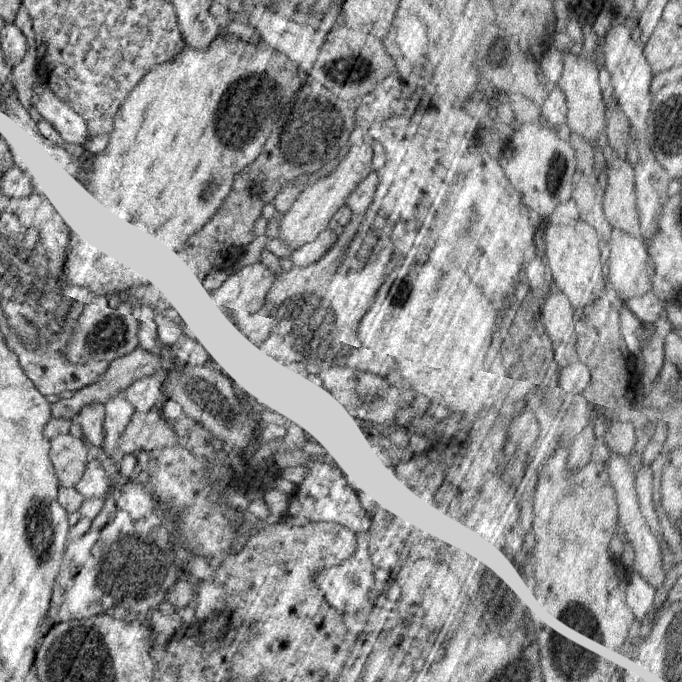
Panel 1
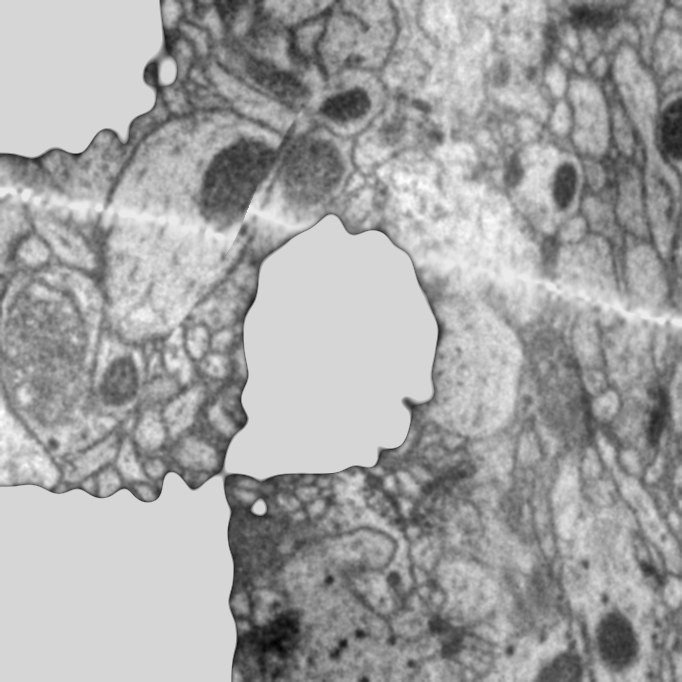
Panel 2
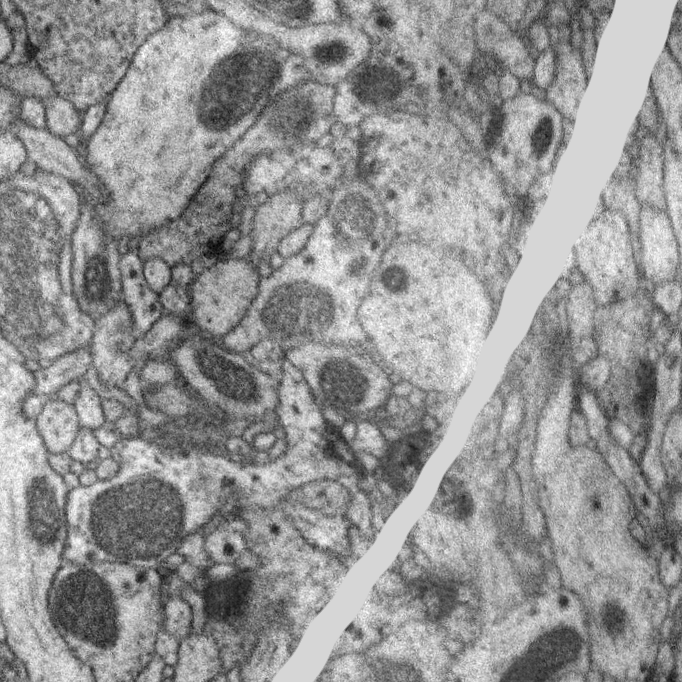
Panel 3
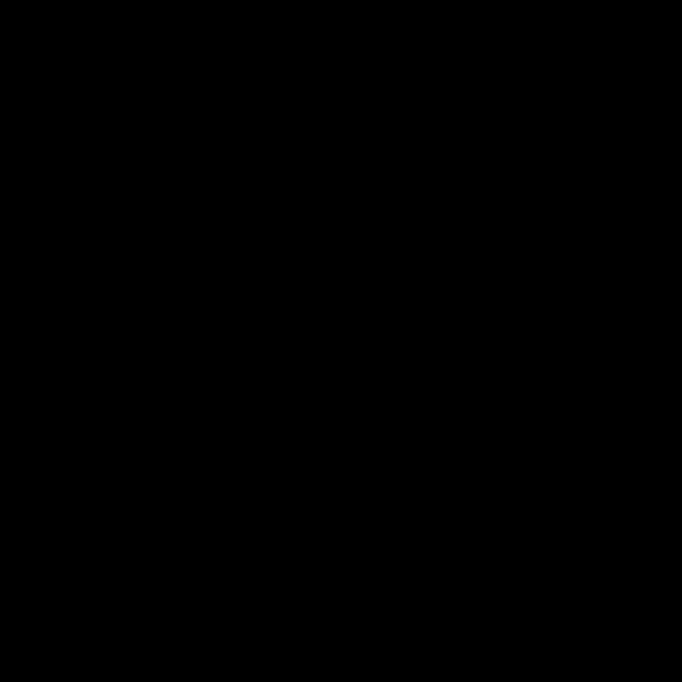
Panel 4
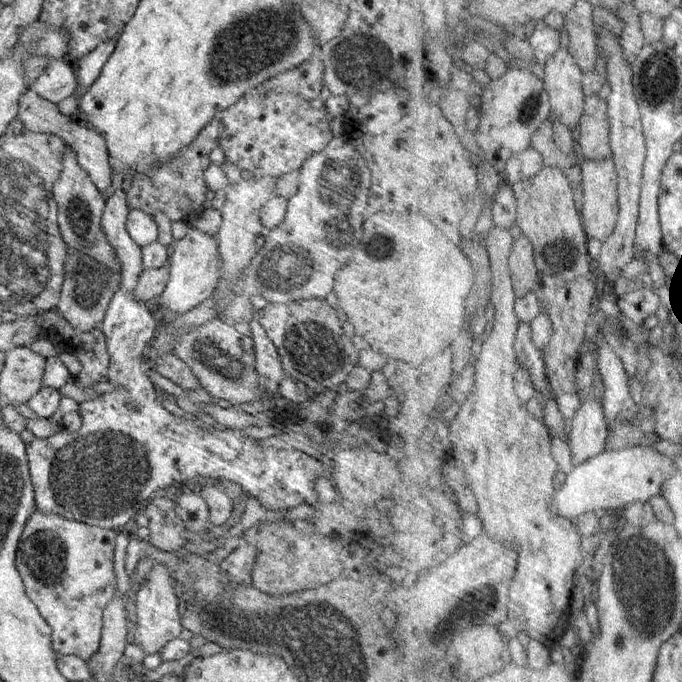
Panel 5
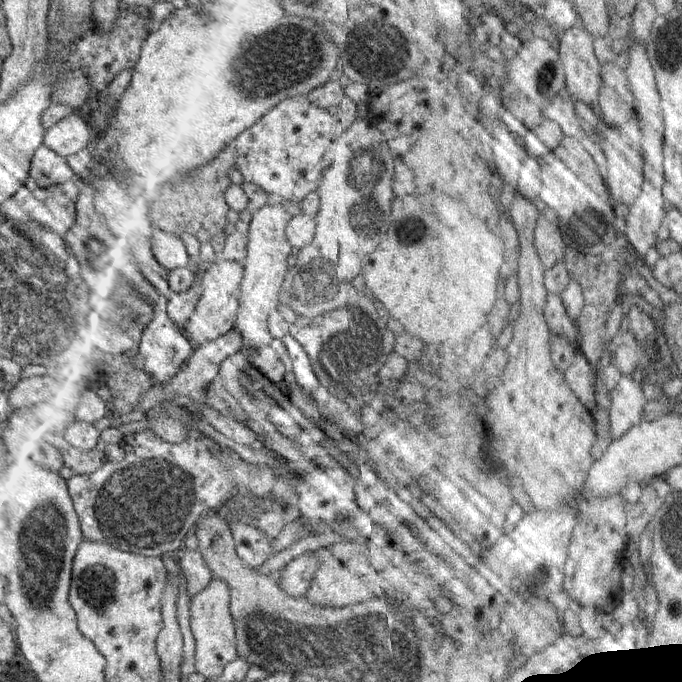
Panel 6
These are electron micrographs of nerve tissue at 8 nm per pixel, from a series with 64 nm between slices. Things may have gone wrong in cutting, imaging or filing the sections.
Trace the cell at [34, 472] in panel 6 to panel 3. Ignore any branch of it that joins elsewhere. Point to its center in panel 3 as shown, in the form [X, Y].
[25, 549]

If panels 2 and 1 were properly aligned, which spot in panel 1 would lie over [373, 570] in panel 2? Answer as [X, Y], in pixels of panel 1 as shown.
[330, 562]

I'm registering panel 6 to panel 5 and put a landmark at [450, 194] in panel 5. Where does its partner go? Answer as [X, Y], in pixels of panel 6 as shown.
[474, 175]

